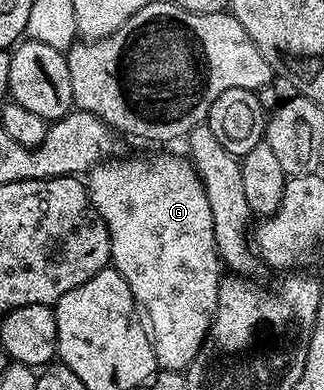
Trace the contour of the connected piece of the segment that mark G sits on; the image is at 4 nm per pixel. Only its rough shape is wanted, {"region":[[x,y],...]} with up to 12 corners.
{"region":[[193,161],[89,169],[158,369],[209,333],[223,261]]}

